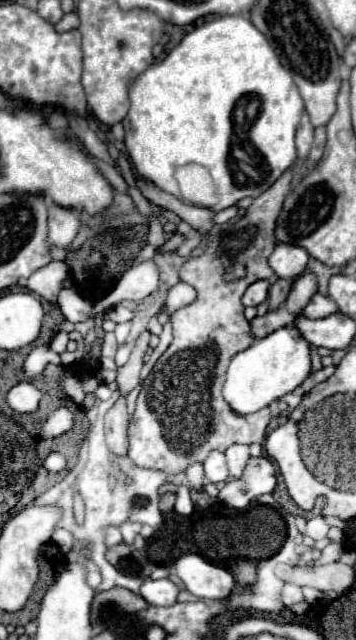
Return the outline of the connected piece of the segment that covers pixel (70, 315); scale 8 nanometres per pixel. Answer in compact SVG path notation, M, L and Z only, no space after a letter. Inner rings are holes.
M62 289L58 295L58 305L70 323L88 321L92 317L92 303L82 299L74 289Z

